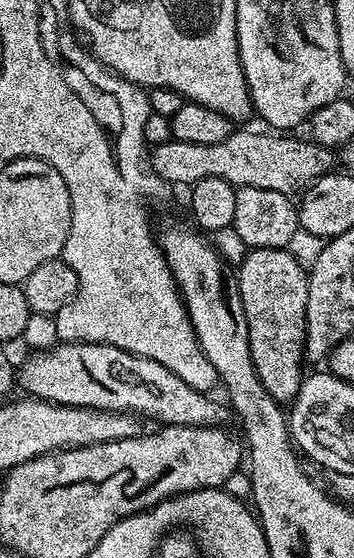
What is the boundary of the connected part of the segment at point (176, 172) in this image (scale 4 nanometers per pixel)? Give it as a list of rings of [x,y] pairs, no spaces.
[[[235,130],[226,140],[214,142],[211,146],[171,139],[152,149],[151,168],[169,186],[192,186],[203,178],[223,178],[223,182],[231,182],[236,189],[275,190],[292,197],[293,192],[300,193],[334,167],[334,153],[320,144],[314,144],[312,139],[296,140],[293,134],[265,132]]]

